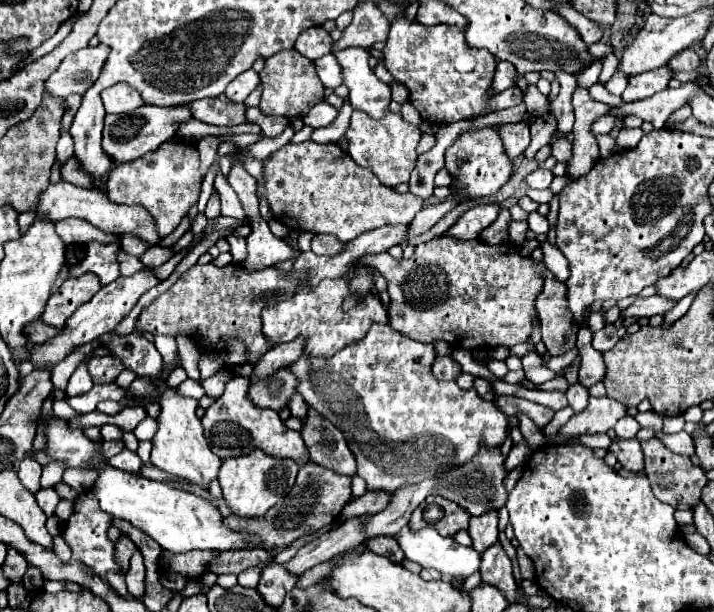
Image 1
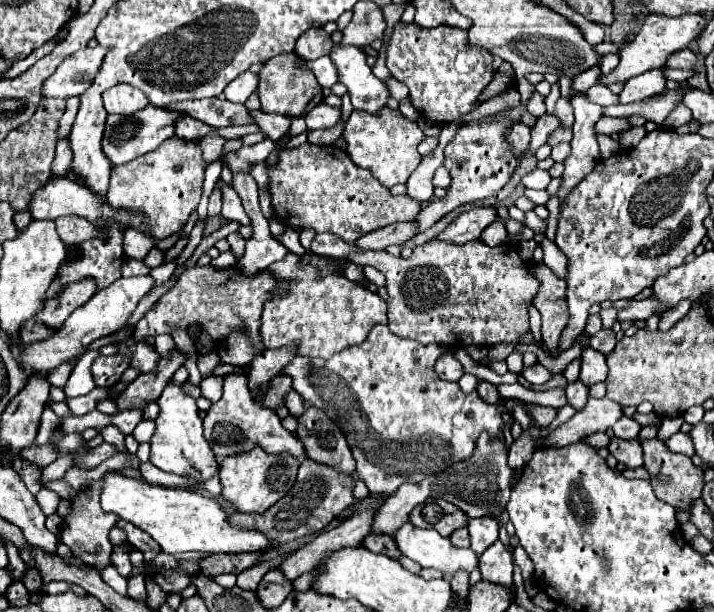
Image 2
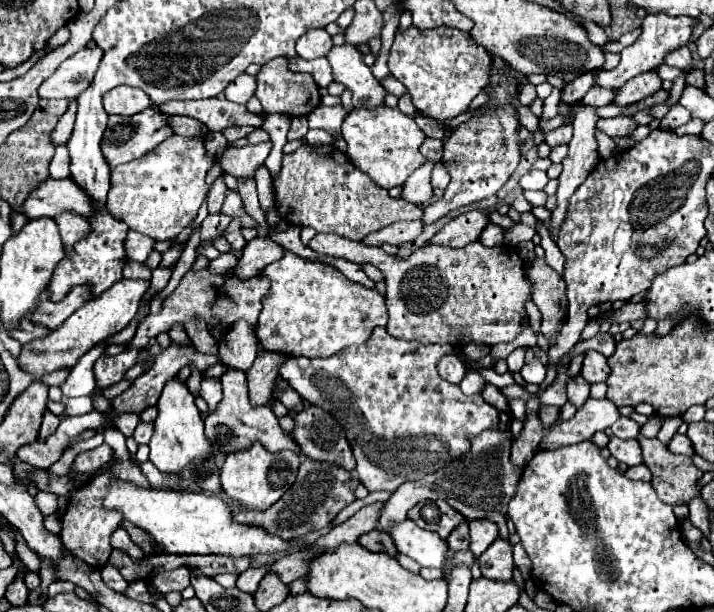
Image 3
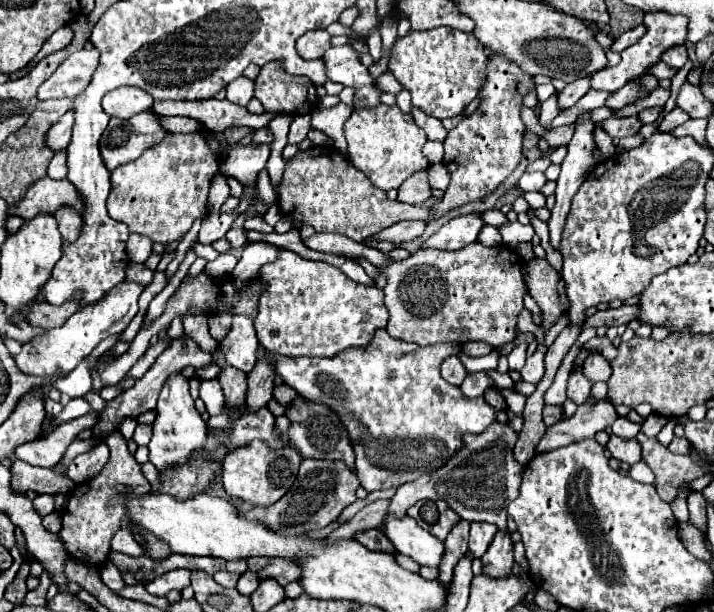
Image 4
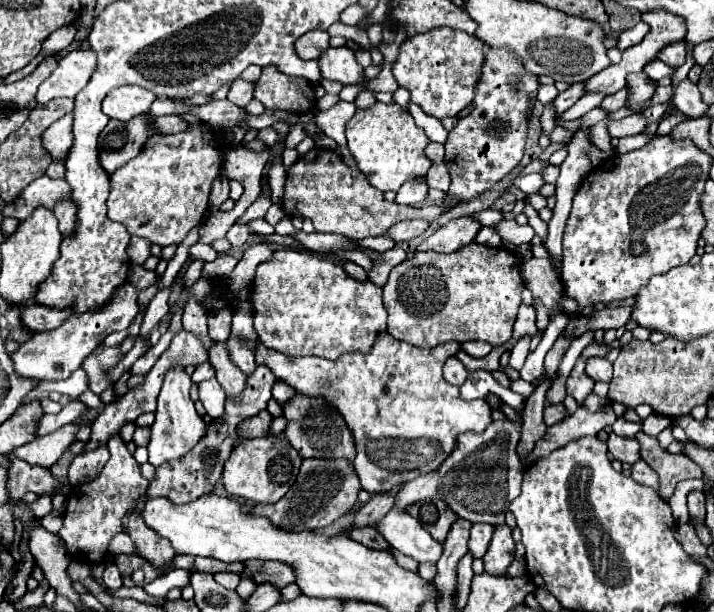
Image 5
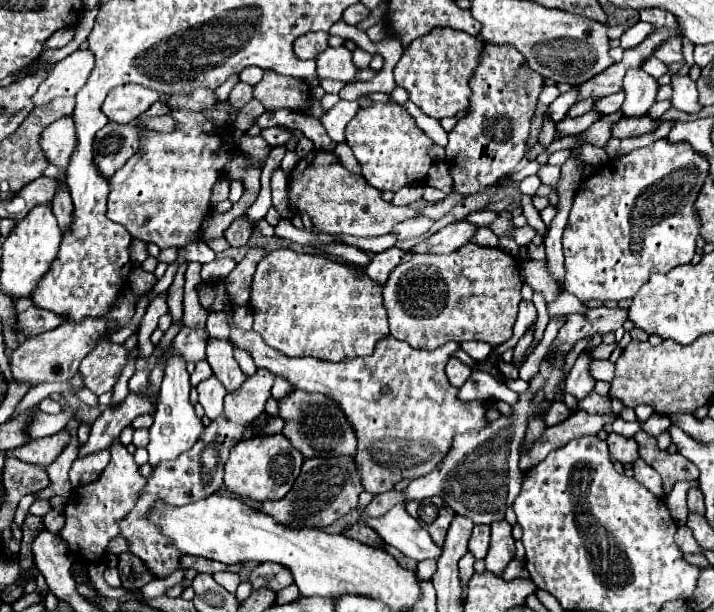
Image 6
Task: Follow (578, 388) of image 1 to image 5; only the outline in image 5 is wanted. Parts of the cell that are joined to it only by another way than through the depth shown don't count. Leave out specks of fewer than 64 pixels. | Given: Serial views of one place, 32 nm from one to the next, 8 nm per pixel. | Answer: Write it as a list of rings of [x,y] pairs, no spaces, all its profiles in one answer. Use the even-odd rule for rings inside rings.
[[[578,358],[576,366],[572,368],[572,372],[570,372],[568,380],[566,380],[566,392],[568,392],[570,396],[574,396],[578,404],[582,404],[584,398],[586,398],[586,396],[592,392],[592,388],[594,388],[594,380],[586,374],[584,368],[586,368],[586,358]]]

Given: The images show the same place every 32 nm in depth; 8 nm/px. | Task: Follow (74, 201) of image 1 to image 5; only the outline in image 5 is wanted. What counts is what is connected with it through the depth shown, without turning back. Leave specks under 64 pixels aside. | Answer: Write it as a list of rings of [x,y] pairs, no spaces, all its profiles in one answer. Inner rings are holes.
[[[40,176],[38,180],[28,184],[22,190],[20,197],[12,203],[16,210],[6,206],[6,210],[2,210],[2,216],[14,216],[18,220],[26,220],[32,214],[32,208],[38,208],[38,206],[52,208],[52,204],[56,204],[56,200],[60,200],[60,196],[70,196],[72,198],[68,182],[52,180],[48,176]],[[24,200],[26,200],[26,204]]]

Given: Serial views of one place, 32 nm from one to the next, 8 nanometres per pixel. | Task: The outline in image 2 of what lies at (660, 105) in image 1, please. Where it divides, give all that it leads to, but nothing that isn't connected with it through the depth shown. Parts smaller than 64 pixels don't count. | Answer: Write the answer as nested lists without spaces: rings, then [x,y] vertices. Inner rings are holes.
[[[684,86],[680,92],[676,92],[676,90],[664,90],[660,96],[654,96],[654,98],[650,98],[650,100],[644,100],[644,102],[636,102],[636,104],[614,104],[614,106],[606,106],[604,110],[602,110],[602,114],[604,116],[624,116],[624,118],[628,118],[628,116],[632,116],[632,114],[640,114],[640,116],[646,116],[648,120],[652,120],[652,122],[656,122],[658,126],[662,126],[662,122],[664,122],[664,118],[672,112],[672,108],[674,106],[678,106],[680,104],[680,100],[682,100],[682,94],[684,94],[684,90],[688,90],[690,86]]]

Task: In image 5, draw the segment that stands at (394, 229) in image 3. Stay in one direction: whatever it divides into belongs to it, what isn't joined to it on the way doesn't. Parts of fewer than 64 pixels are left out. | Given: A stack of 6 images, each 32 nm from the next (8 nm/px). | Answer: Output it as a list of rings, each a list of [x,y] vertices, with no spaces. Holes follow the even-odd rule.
[[[404,220],[404,222],[398,222],[394,224],[386,236],[390,236],[392,240],[396,242],[402,242],[402,240],[412,240],[416,236],[422,236],[426,230],[428,230],[430,222],[428,220]]]

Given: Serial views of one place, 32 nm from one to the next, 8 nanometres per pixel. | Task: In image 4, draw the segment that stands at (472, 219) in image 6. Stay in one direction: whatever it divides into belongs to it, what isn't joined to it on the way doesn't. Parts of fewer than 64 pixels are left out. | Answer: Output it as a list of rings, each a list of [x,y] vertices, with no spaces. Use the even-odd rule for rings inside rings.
[[[495,209],[487,210],[481,213],[481,217],[485,224],[496,227],[501,226],[502,224],[508,222],[506,215],[501,213],[499,210]]]

